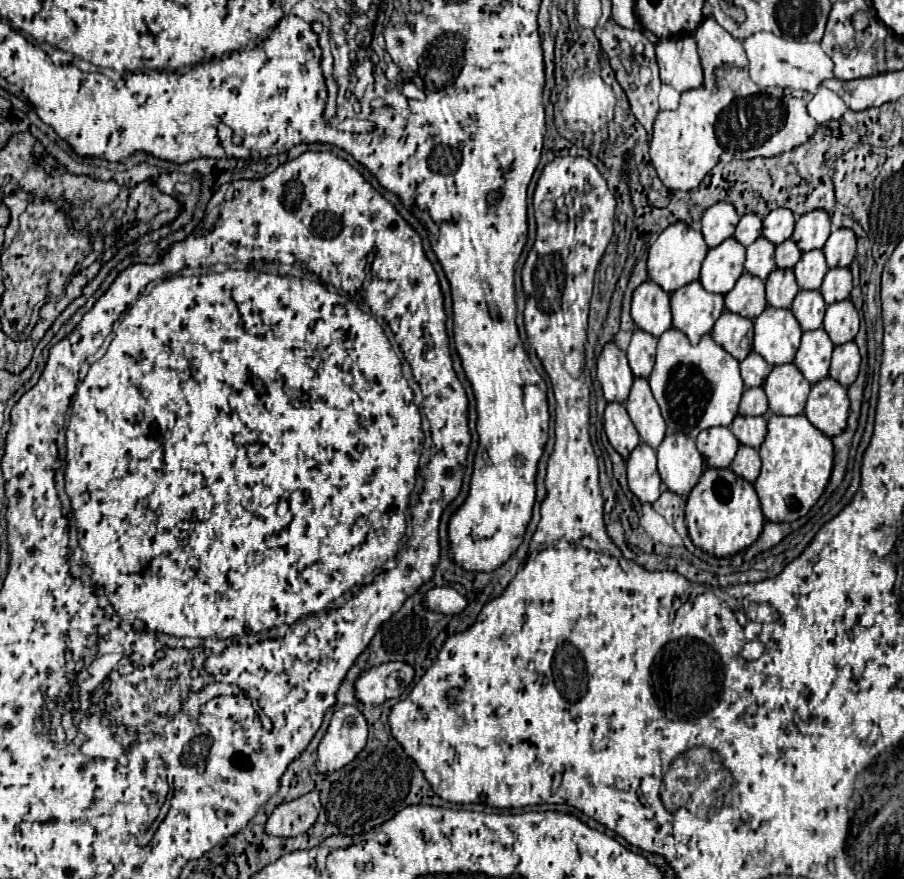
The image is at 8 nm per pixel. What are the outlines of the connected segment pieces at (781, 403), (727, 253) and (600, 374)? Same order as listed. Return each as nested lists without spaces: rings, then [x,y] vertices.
[[[787,362],[771,370],[763,384],[763,390],[767,392],[769,410],[773,414],[795,416],[803,414],[811,384],[805,380],[805,376],[793,362]]]
[[[735,238],[723,240],[719,246],[709,248],[701,266],[701,284],[715,294],[727,294],[743,274],[745,246]]]
[[[615,340],[603,346],[597,360],[597,380],[603,386],[607,402],[625,402],[629,388],[633,384],[633,372],[629,368],[625,352],[615,344]]]

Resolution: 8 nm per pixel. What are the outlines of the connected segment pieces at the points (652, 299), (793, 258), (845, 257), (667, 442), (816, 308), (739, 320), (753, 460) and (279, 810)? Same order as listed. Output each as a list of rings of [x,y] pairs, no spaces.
[[[645,280],[633,292],[631,316],[641,330],[659,338],[661,332],[671,328],[669,294],[659,284]]]
[[[787,238],[777,246],[777,252],[775,252],[777,268],[793,268],[799,258],[801,258],[801,250],[797,248],[793,238]]]
[[[837,228],[831,232],[827,244],[823,246],[827,266],[837,268],[837,266],[849,266],[851,260],[855,258],[855,232],[851,228]]]
[[[681,432],[665,436],[657,448],[657,460],[663,484],[679,496],[687,496],[705,470],[703,456],[699,454],[695,440]]]
[[[799,290],[791,304],[791,312],[799,320],[803,330],[817,330],[823,324],[825,300],[819,290]]]
[[[723,310],[723,314],[717,318],[711,330],[711,336],[733,358],[741,362],[753,348],[753,320],[743,318],[735,312]]]
[[[741,444],[739,450],[737,450],[737,456],[735,460],[731,462],[729,466],[737,476],[741,476],[743,480],[749,480],[749,482],[755,482],[755,478],[759,476],[759,470],[761,470],[761,458],[759,458],[759,452],[751,446],[745,446]]]
[[[309,792],[297,800],[279,804],[265,822],[265,832],[271,836],[299,836],[307,832],[319,814],[321,802],[317,792]]]

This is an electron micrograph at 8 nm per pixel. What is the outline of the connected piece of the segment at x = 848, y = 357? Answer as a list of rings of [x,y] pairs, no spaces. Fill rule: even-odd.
[[[847,342],[847,344],[839,344],[833,350],[833,358],[831,358],[831,368],[829,368],[829,376],[833,376],[841,386],[849,386],[855,382],[857,372],[859,372],[859,348],[855,342]]]

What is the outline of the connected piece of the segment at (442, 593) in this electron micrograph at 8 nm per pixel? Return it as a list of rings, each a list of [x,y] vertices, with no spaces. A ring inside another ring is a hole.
[[[433,588],[427,592],[425,608],[433,610],[433,612],[443,612],[443,614],[455,616],[467,608],[467,600],[453,588]]]

